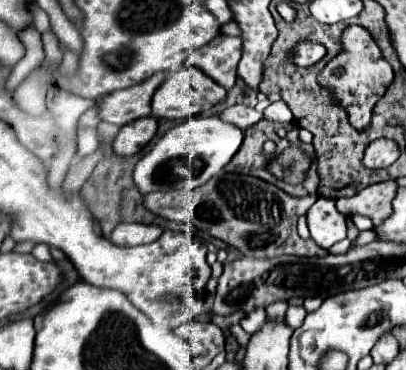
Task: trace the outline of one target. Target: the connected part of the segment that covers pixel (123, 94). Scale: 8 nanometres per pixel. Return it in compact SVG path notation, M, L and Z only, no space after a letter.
M155 73L151 79L113 91L99 99L99 119L113 125L127 125L135 119L151 115L151 97L155 89L163 83L165 73Z

